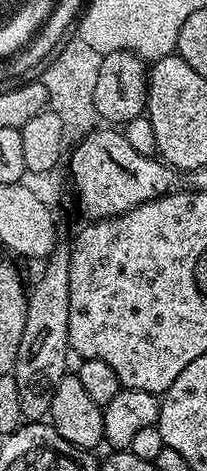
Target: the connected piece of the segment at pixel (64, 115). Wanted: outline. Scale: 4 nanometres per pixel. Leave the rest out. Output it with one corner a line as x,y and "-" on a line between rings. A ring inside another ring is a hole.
80,37
70,38
42,70
41,82
48,91
49,107
63,124
63,141
67,147
90,134
97,123
94,109
96,78
102,65
102,56

